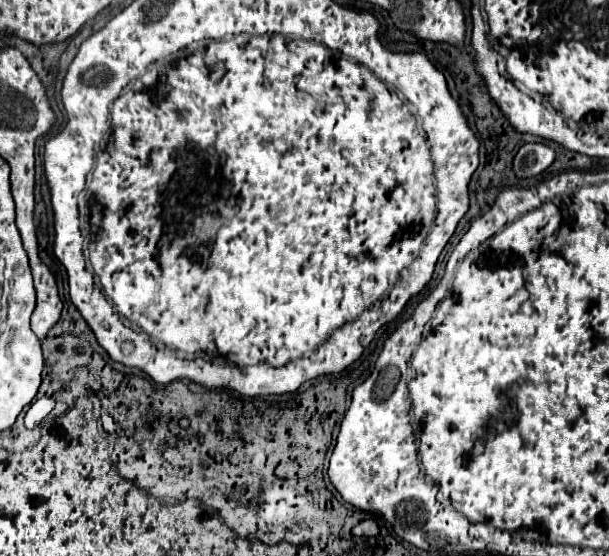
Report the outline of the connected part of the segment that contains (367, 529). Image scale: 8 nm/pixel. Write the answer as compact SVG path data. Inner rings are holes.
M361 520L359 524L355 524L353 534L355 536L377 536L379 534L377 520Z

